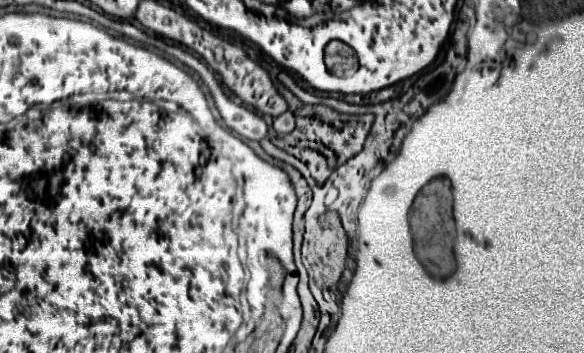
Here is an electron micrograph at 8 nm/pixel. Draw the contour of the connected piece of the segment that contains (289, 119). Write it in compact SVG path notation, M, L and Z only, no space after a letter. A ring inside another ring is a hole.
M286 110L284 114L280 114L280 116L274 118L274 130L278 134L288 134L288 132L294 130L294 126L296 126L294 124L294 114L290 110Z

